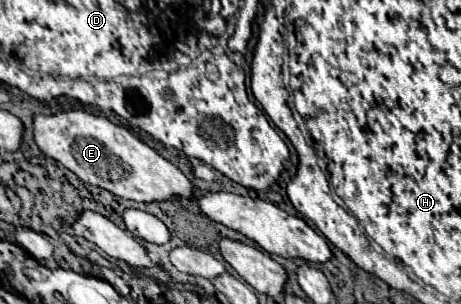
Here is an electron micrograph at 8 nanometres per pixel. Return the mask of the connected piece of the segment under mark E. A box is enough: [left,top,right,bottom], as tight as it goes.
[34,111,198,203]

